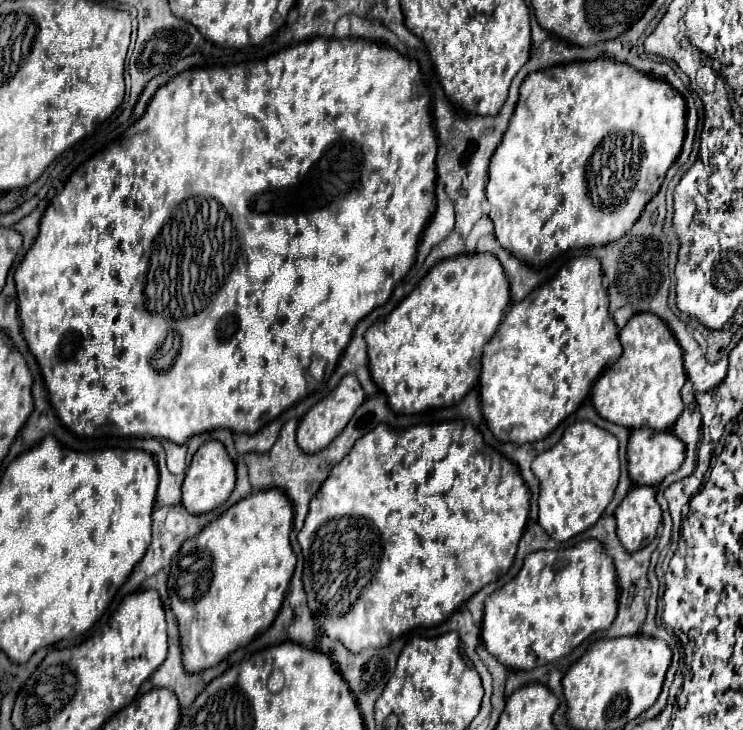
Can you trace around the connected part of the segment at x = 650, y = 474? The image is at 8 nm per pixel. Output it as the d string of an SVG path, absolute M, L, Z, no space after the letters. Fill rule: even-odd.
M634 429L628 441L628 473L634 485L656 487L662 479L680 469L684 443L670 431Z

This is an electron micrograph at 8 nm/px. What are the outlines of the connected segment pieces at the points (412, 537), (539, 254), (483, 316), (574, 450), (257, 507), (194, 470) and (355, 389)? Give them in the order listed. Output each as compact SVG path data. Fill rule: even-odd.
M464 419L440 423L440 425L420 425L408 427L402 431L394 431L388 425L376 425L370 433L360 437L352 451L330 471L330 477L322 483L316 497L310 501L310 511L304 521L302 531L298 533L298 541L304 553L304 591L308 595L308 607L314 613L314 619L324 629L324 633L332 639L340 639L350 651L358 653L368 647L386 647L400 635L408 633L416 627L432 627L448 619L452 611L456 611L462 603L466 603L476 591L480 591L490 581L502 577L516 555L518 541L524 533L524 525L530 511L530 491L524 479L520 477L518 467L506 459L502 453L484 447L480 431Z
M602 57L594 61L574 61L568 65L554 65L542 71L530 73L522 87L520 87L520 99L516 105L516 111L510 119L510 127L506 129L500 145L496 147L490 169L488 169L488 185L486 185L486 199L490 203L490 219L494 223L494 235L498 243L510 251L514 257L528 265L542 265L548 257L556 253L564 253L572 247L592 247L592 245L608 245L622 235L626 235L636 219L640 217L646 203L656 195L660 189L666 171L680 155L682 143L684 143L684 131L686 131L686 103L682 95L664 79L656 79L650 75L644 75L636 71L630 65L618 63L614 59Z
M460 255L436 263L420 281L416 291L400 301L386 317L378 319L366 333L368 367L374 383L384 391L388 407L396 415L414 415L432 407L450 407L462 401L480 375L482 347L496 333L510 303L508 281L494 255Z
M578 421L564 431L564 437L532 461L532 473L540 481L538 523L556 541L586 531L600 519L614 497L620 477L618 439L590 421Z
M258 491L240 499L180 547L170 563L168 591L178 619L184 671L198 673L218 665L274 623L296 567L290 547L292 517L284 491Z
M208 441L196 451L186 471L186 479L182 483L182 505L192 513L208 513L212 509L218 509L234 491L234 481L236 467L228 457L224 445L220 441Z
M346 375L322 401L318 401L300 421L298 431L296 431L296 439L298 439L298 447L304 453L318 453L324 447L330 445L330 441L348 425L348 421L352 419L352 415L356 413L356 409L362 405L364 401L364 391L356 379L356 375Z

